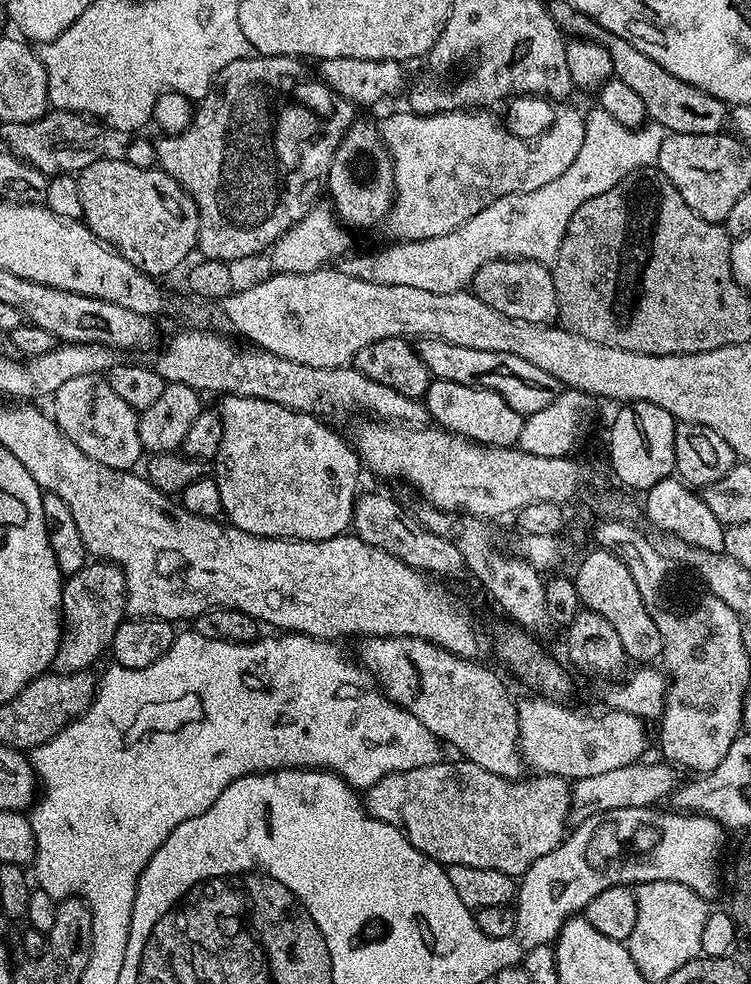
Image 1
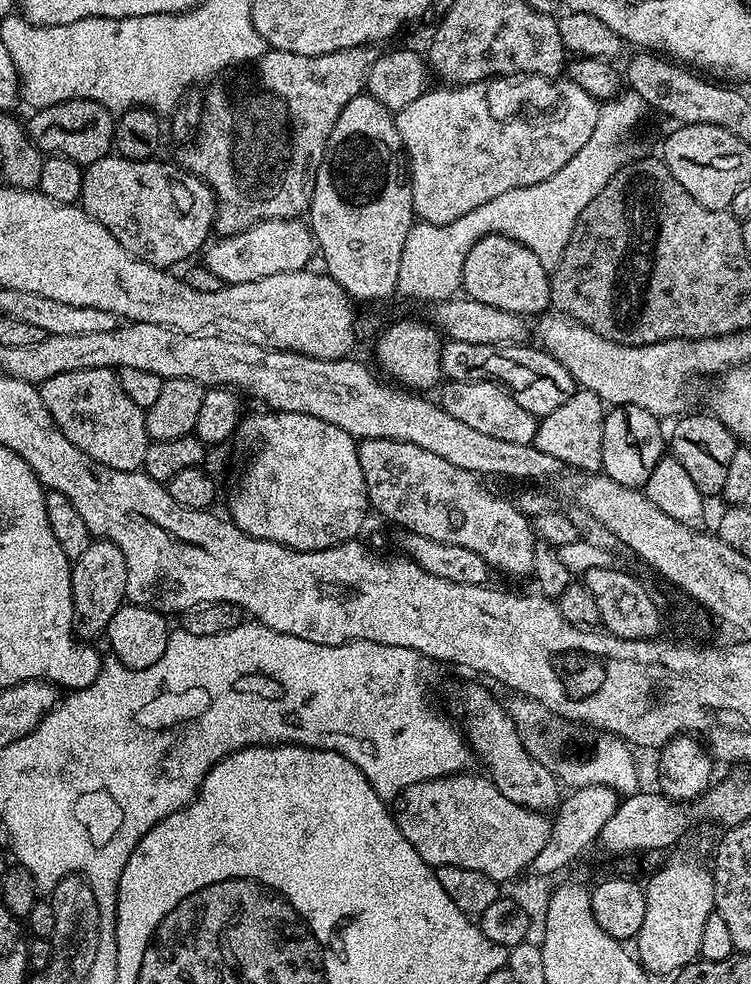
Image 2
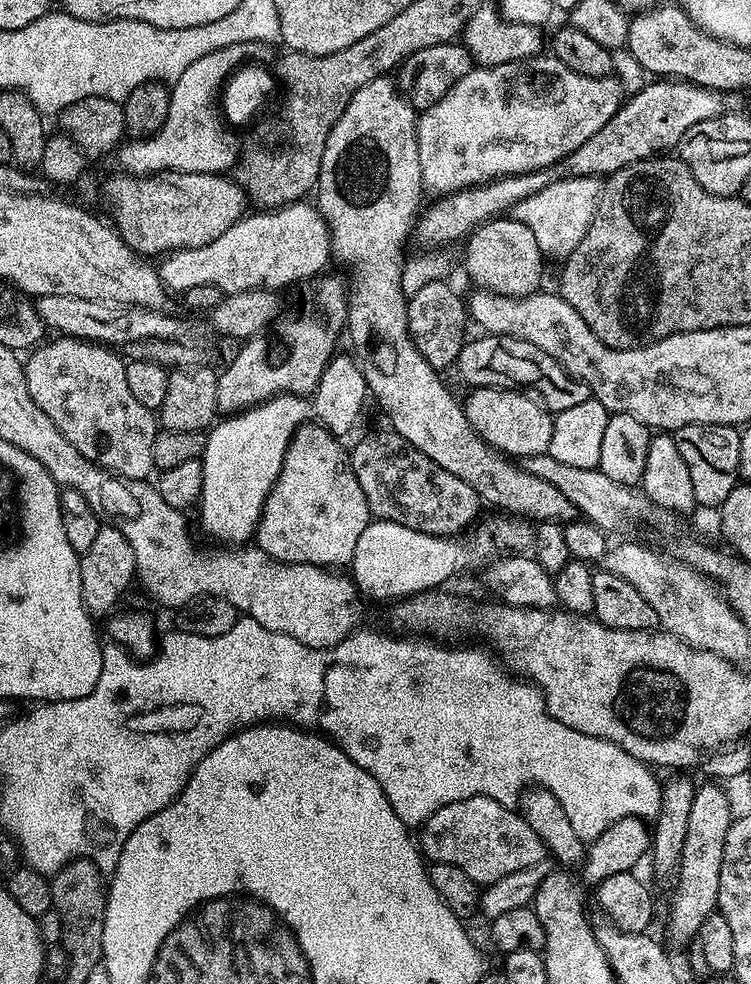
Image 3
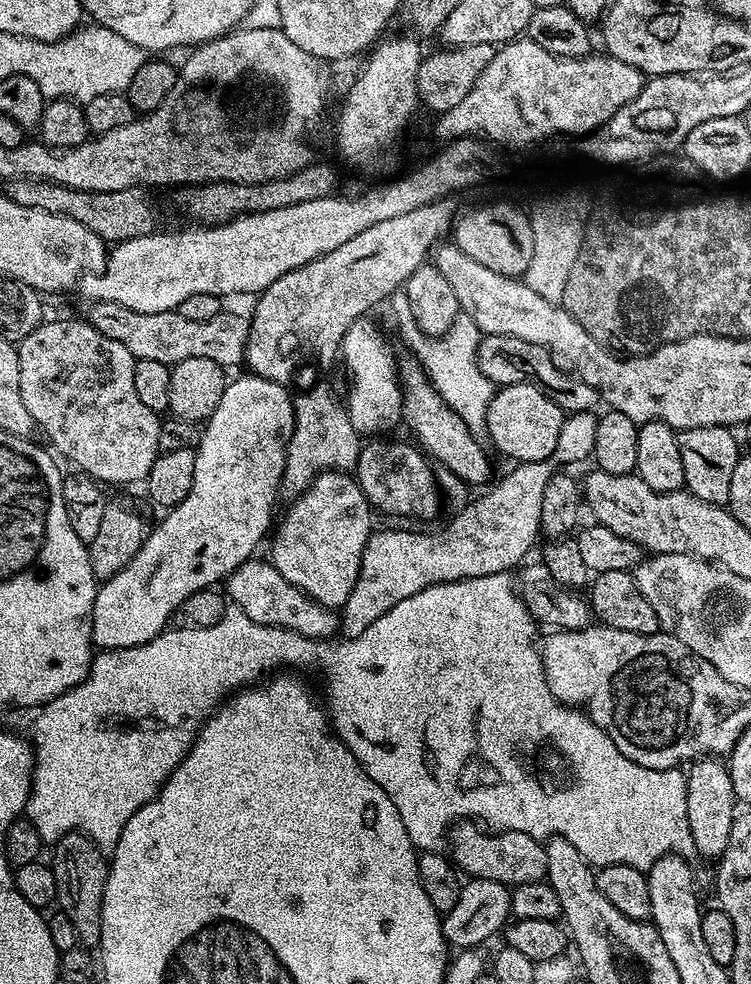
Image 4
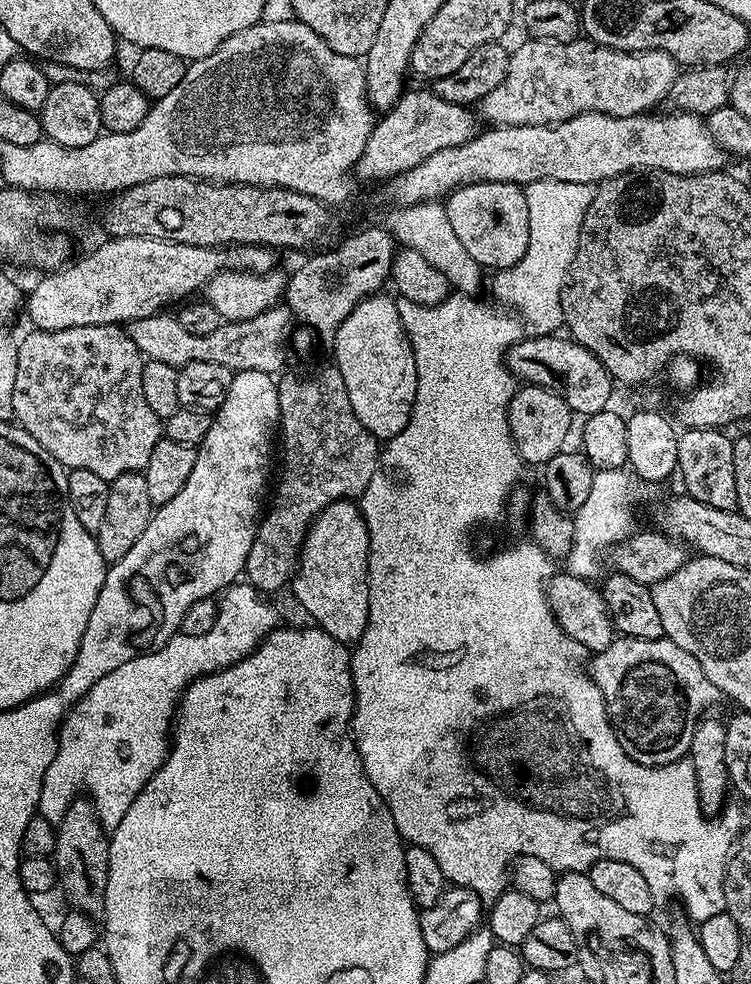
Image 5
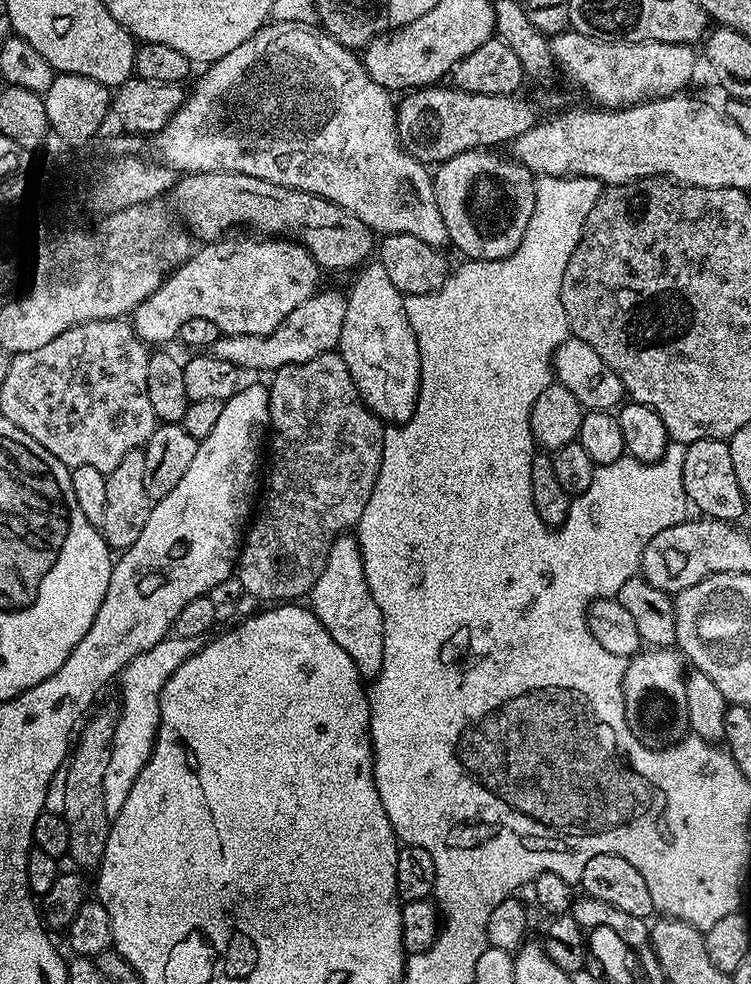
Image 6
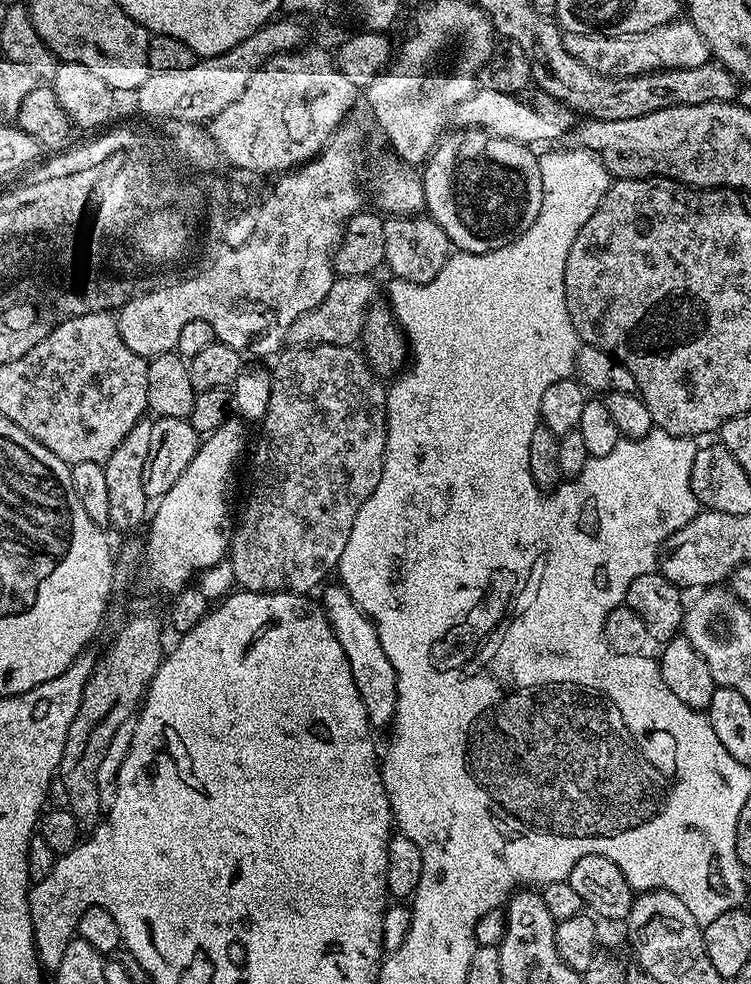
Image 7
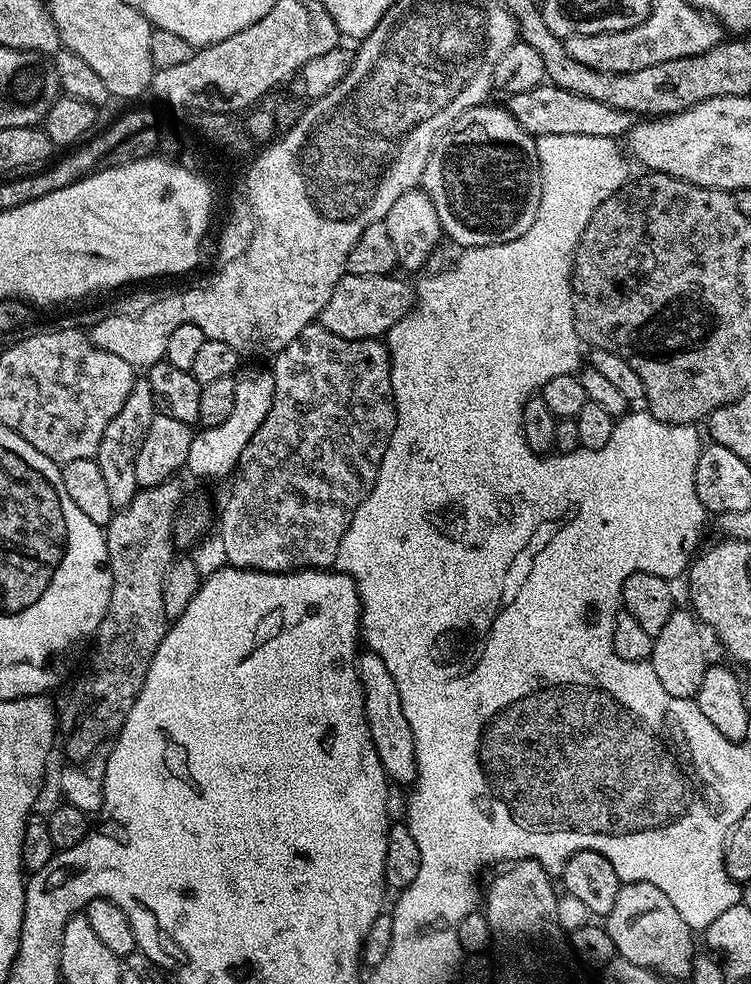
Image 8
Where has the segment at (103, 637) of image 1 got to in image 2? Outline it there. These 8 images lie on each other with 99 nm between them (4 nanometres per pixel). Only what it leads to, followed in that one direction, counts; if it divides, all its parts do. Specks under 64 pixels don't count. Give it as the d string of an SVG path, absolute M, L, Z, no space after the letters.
M93 539L90 550L72 561L72 597L76 632L84 638L103 637L111 618L126 604L126 558L114 542Z

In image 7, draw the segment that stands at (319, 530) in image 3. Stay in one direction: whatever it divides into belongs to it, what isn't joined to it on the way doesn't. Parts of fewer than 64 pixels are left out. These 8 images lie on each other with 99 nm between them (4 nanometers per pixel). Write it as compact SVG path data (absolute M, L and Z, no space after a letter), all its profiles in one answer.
M332 583L323 589L325 592L322 607L342 650L346 650L346 662L350 662L350 674L354 674L354 686L358 686L358 698L362 698L362 706L366 706L368 723L376 730L387 729L398 706L398 686L394 666L390 666L390 658L386 658L382 650L382 642L378 638L374 621L356 605L354 598L350 598L343 584Z

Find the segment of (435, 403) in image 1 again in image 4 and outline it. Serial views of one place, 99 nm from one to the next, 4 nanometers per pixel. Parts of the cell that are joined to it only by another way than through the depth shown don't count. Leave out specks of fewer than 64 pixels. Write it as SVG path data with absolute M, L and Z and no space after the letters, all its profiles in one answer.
M506 384L492 393L492 401L486 410L484 432L492 439L491 447L509 456L512 462L524 466L536 466L551 461L557 445L558 434L566 419L563 408L552 401L533 384Z

